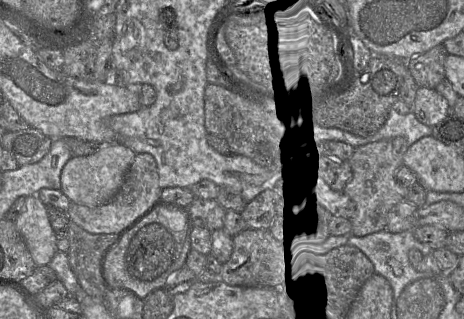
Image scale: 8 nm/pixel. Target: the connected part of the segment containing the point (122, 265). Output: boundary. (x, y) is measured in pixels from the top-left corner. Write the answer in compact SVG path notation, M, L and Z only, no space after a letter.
M159 206L138 224L127 230L104 258L104 281L108 288L126 289L141 299L158 288L163 288L174 271L186 266L186 259L191 250L191 232L194 225L188 227L185 215L180 210Z

